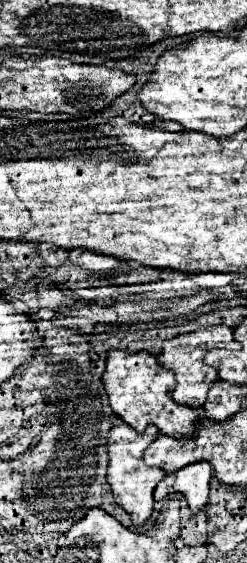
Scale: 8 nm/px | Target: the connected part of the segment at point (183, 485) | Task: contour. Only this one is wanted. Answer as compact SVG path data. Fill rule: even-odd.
M195 462L187 468L181 468L179 472L167 474L165 480L155 490L155 500L163 500L169 494L183 494L187 498L187 504L195 514L205 510L209 504L209 482L213 476L211 464Z

